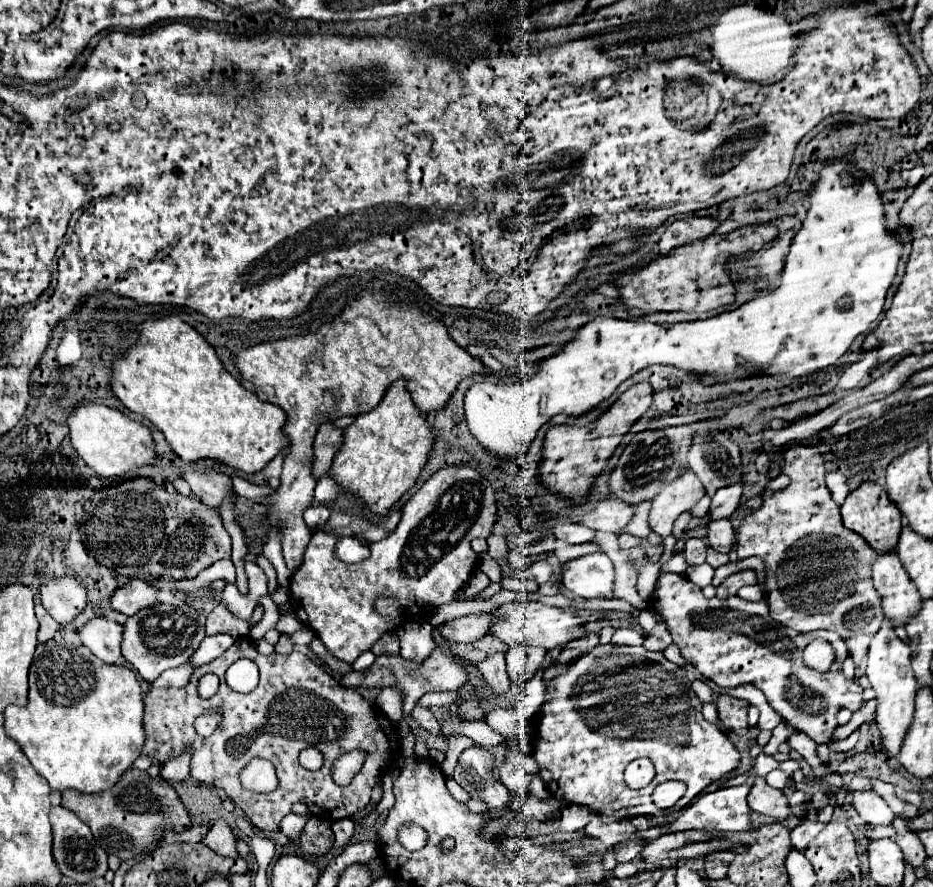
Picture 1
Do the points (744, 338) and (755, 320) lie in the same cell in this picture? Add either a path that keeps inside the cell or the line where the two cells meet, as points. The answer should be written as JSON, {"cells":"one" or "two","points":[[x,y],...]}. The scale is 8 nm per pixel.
{"cells":"one","points":[[753,332]]}

